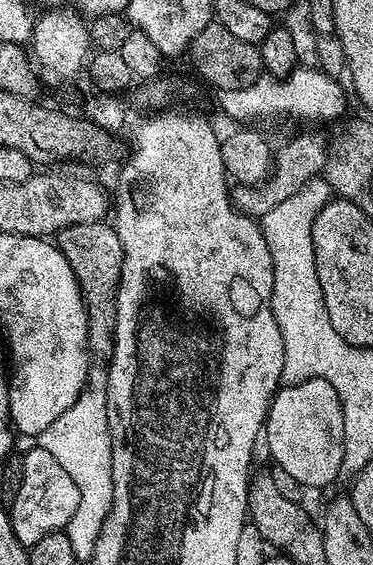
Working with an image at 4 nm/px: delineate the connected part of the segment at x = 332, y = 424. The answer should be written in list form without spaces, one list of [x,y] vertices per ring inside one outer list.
[[[306,379],[302,383],[291,383],[275,391],[270,401],[270,411],[266,414],[264,439],[270,455],[275,459],[277,470],[296,477],[303,488],[326,487],[337,475],[343,474],[342,458],[344,457],[344,413],[342,402],[326,379]]]

